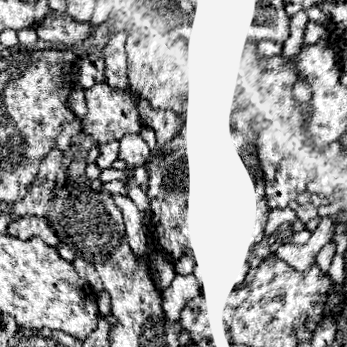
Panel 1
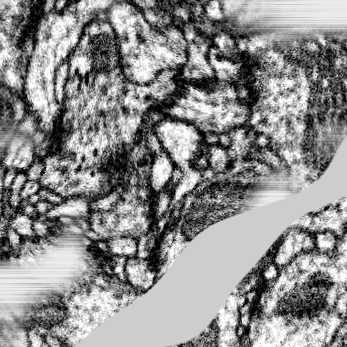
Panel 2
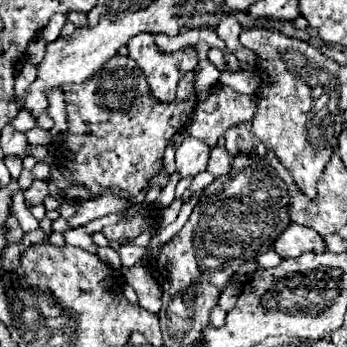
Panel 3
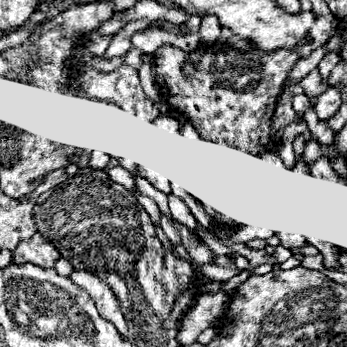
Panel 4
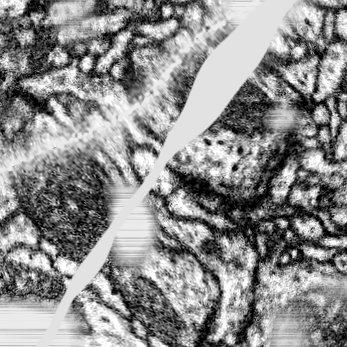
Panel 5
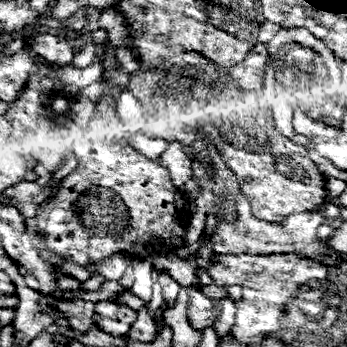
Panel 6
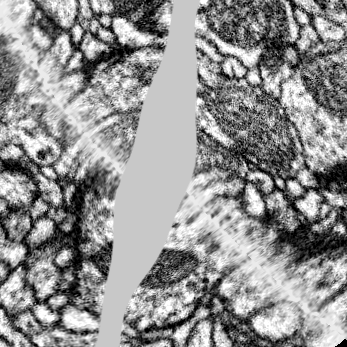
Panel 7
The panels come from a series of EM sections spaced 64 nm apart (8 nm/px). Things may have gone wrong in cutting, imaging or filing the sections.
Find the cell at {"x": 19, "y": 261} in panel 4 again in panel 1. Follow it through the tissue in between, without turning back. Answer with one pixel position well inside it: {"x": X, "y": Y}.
{"x": 35, "y": 227}

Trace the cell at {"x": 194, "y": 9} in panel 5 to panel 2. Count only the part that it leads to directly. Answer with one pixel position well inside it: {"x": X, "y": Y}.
{"x": 143, "y": 48}

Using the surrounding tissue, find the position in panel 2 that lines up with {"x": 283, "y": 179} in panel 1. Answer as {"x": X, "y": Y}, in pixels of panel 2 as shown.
{"x": 70, "y": 178}

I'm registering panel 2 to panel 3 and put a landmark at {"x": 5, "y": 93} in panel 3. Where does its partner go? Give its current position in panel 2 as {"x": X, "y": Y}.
{"x": 13, "y": 74}

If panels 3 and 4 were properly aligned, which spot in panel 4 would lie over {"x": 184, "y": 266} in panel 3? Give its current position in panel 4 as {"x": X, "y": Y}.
{"x": 149, "y": 285}

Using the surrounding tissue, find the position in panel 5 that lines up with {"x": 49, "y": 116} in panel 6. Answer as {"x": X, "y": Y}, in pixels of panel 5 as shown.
{"x": 107, "y": 30}

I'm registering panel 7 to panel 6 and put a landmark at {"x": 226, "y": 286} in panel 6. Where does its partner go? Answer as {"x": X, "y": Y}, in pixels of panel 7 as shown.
{"x": 22, "y": 153}

